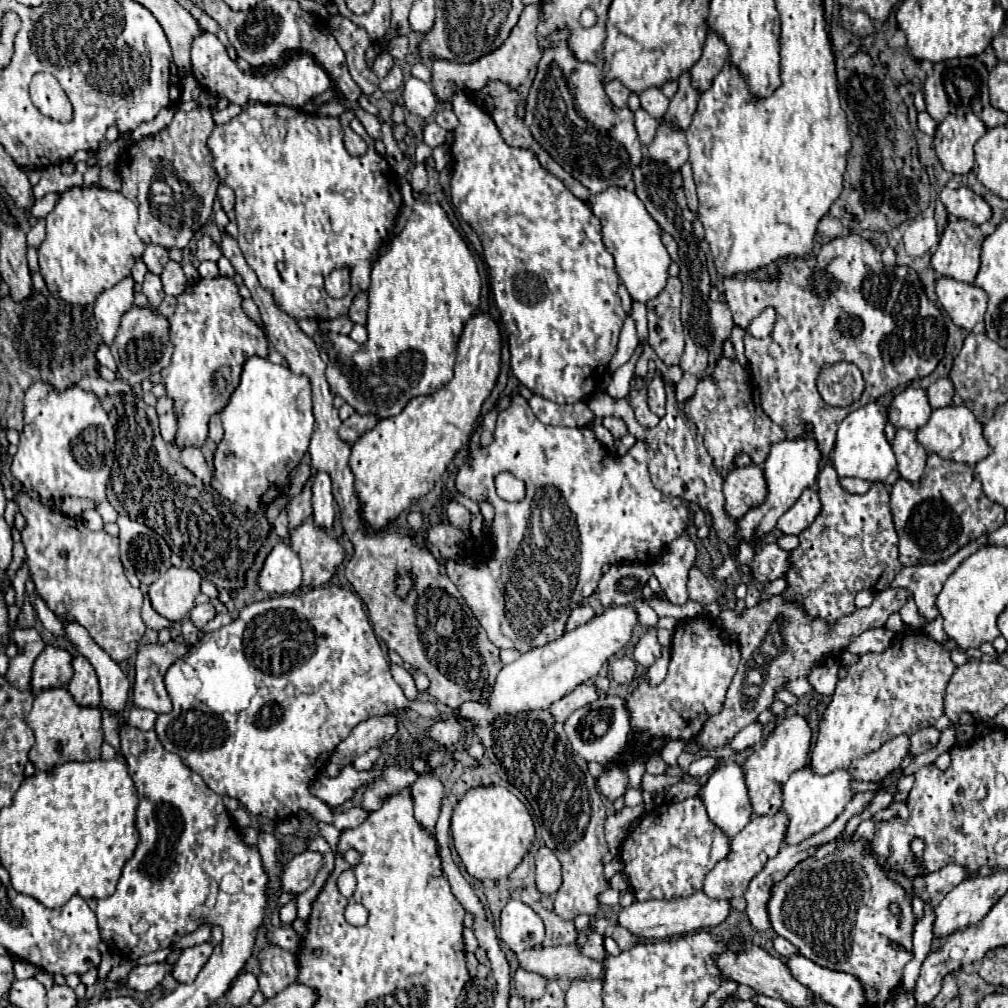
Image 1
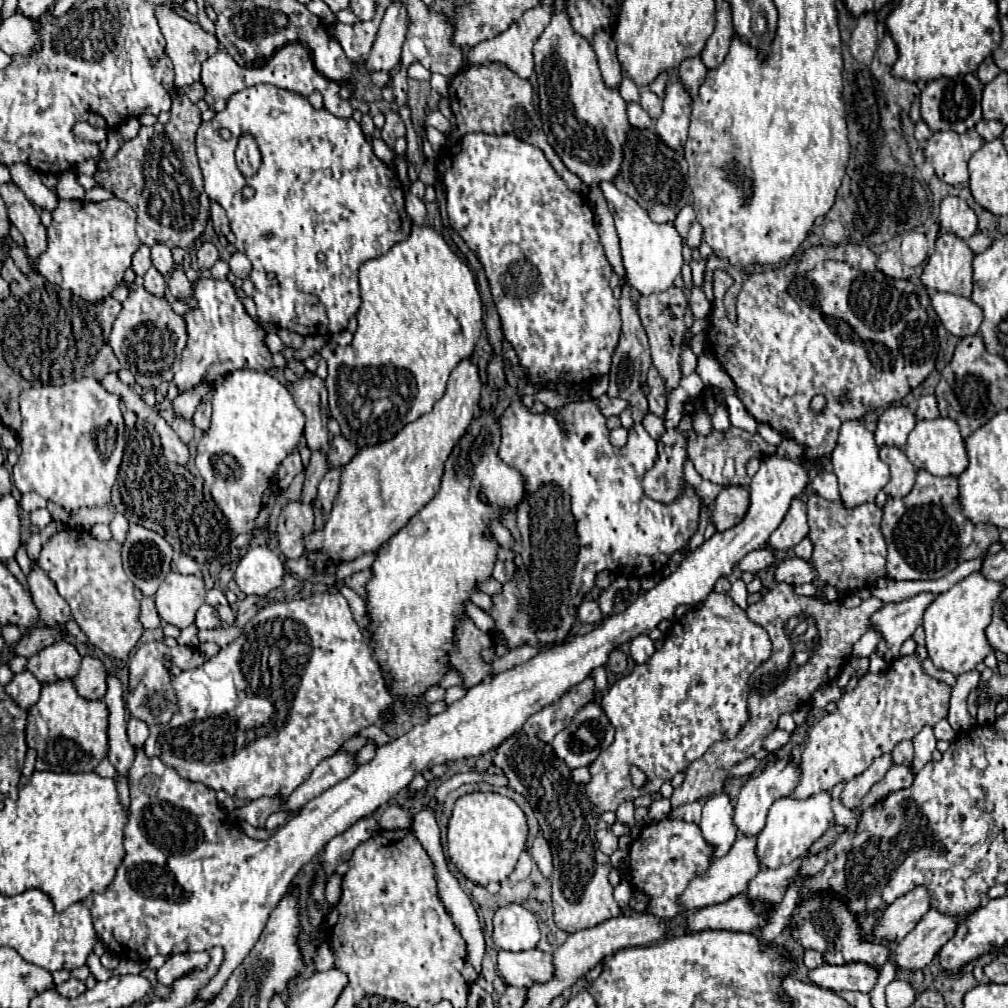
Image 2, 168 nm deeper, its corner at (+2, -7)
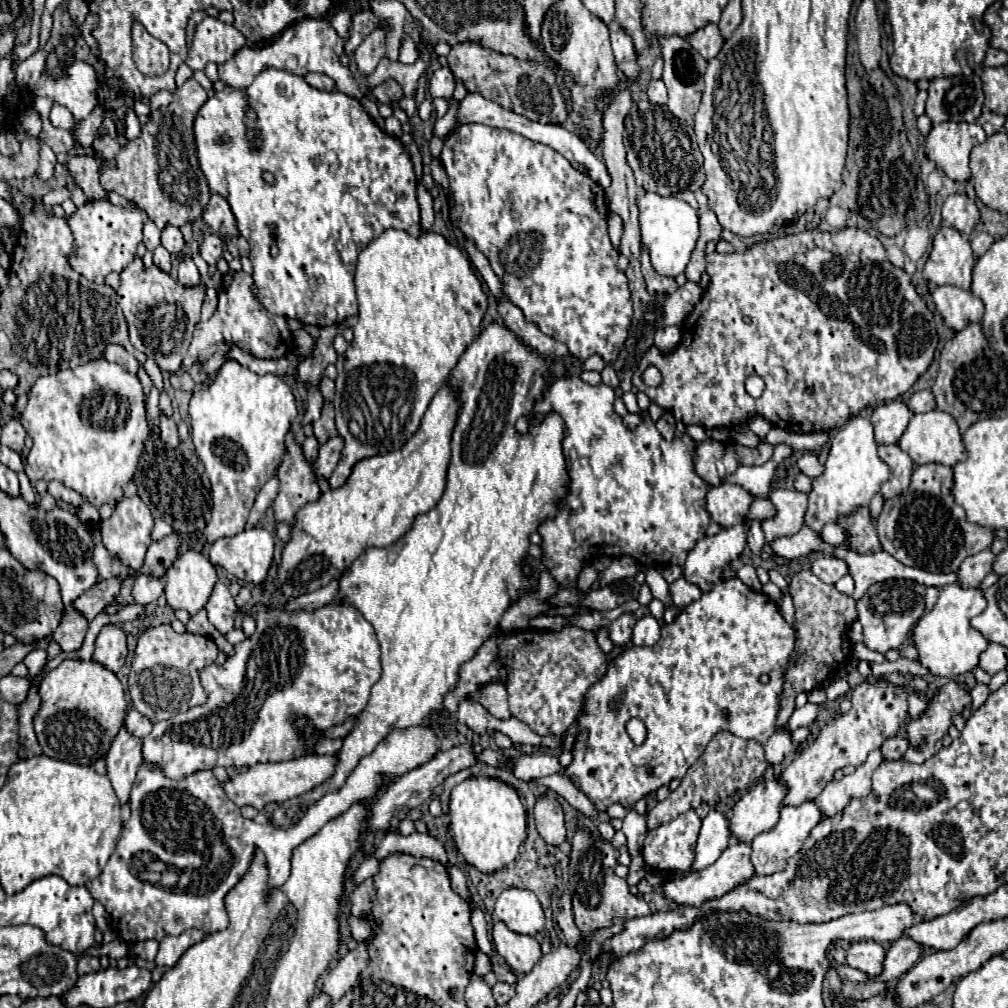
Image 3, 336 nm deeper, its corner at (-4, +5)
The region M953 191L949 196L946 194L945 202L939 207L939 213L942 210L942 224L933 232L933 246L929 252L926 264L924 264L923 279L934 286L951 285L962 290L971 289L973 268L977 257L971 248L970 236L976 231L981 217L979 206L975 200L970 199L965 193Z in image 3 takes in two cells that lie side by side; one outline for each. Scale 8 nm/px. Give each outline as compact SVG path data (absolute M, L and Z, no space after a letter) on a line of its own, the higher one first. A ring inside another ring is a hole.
M953 191L949 196L946 194L945 202L939 207L942 210L942 224L956 228L960 233L971 236L976 231L981 217L979 206L975 200L970 199L965 193Z
M941 224L933 232L933 246L924 264L923 279L934 286L951 285L971 289L977 257L971 248L970 236L956 228Z

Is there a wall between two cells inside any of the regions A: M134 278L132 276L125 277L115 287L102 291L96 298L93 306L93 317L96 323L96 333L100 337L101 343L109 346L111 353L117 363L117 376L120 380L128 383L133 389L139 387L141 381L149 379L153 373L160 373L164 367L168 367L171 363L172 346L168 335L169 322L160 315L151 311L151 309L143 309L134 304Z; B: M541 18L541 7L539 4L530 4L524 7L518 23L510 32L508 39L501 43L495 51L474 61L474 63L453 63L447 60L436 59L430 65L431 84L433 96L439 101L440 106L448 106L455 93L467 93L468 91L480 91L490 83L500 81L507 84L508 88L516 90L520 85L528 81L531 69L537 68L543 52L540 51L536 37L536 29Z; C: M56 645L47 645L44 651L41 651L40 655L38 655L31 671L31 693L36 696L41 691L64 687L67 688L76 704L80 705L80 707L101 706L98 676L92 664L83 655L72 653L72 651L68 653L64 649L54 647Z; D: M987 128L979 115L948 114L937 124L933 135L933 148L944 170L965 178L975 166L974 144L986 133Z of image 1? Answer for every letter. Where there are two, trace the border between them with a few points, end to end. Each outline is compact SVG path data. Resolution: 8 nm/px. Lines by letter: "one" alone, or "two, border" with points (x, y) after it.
A: two, border (134, 306), (121, 317), (111, 346)
B: one
C: two, border (74, 653), (71, 659), (72, 675), (66, 685), (67, 687)
D: one

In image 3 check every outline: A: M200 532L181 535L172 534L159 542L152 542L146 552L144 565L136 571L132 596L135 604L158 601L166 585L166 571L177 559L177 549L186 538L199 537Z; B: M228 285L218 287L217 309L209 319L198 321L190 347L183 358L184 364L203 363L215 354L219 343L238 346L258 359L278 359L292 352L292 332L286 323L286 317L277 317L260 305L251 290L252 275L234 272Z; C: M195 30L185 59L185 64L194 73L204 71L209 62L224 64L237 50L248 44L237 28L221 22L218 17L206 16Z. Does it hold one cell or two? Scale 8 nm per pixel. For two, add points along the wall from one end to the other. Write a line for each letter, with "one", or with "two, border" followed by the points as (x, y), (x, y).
A: two, border (165, 572), (157, 574), (139, 571), (136, 574)
B: one
C: one

